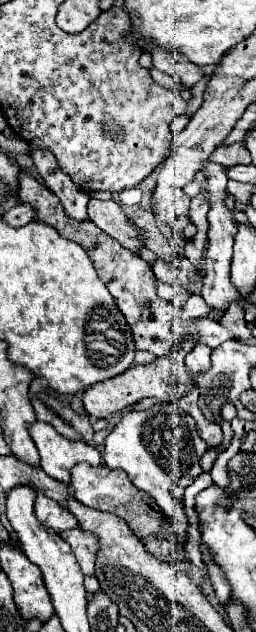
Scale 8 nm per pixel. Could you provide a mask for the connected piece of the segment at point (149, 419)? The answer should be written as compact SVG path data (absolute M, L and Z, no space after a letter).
M155 404L147 410L131 410L121 416L115 428L105 438L103 462L109 468L121 468L127 472L129 480L149 496L157 500L157 504L167 512L171 530L177 534L179 542L185 542L187 516L179 504L175 504L171 496L171 486L185 474L197 478L203 470L199 468L199 458L207 452L207 444L199 438L195 420L183 414L175 404Z

